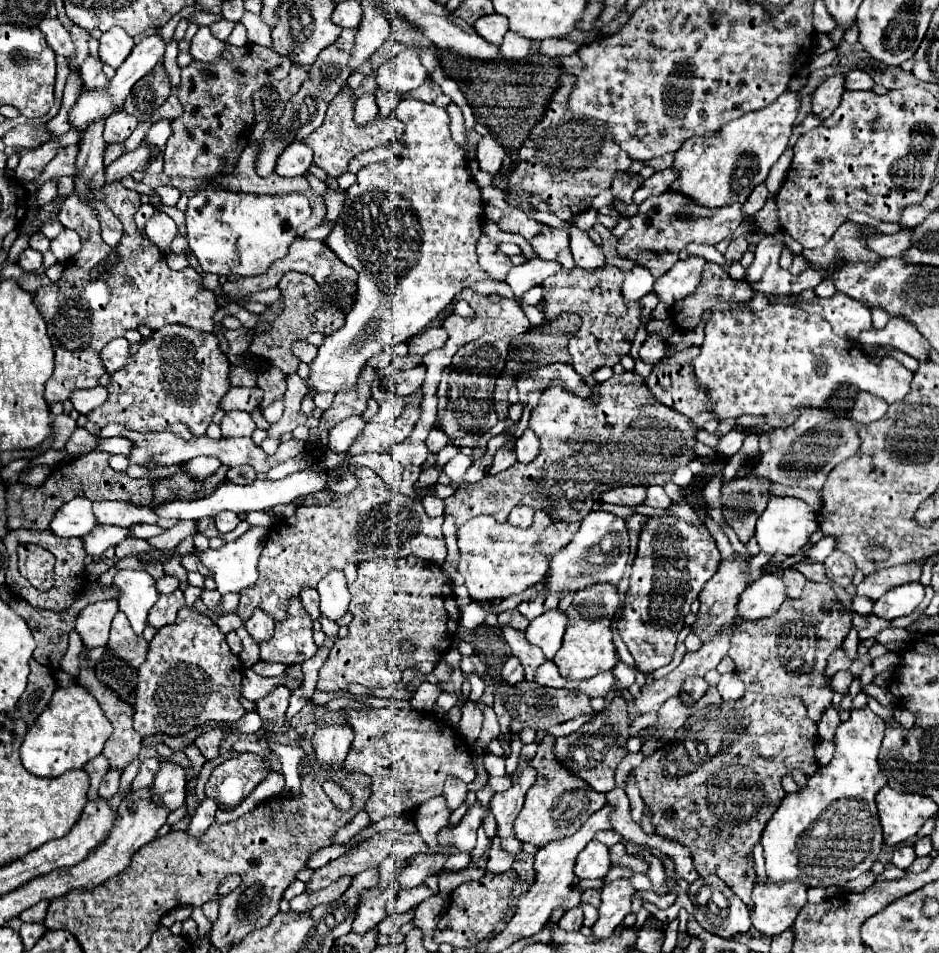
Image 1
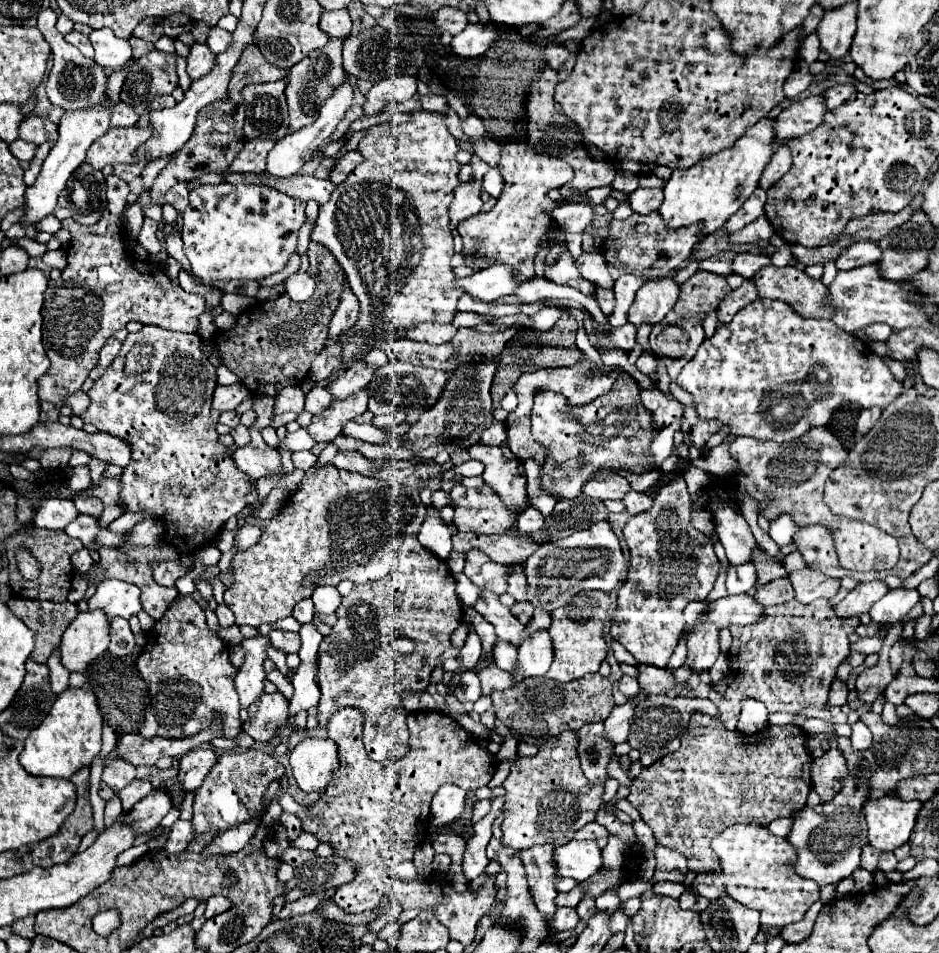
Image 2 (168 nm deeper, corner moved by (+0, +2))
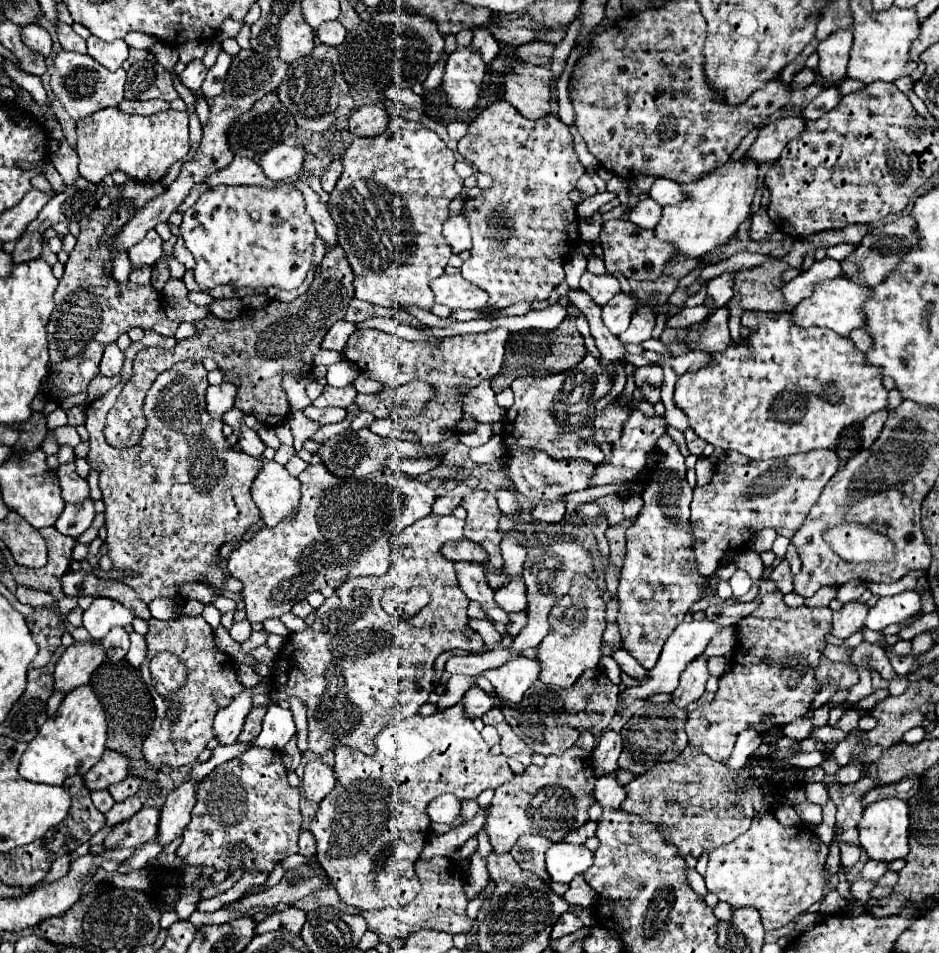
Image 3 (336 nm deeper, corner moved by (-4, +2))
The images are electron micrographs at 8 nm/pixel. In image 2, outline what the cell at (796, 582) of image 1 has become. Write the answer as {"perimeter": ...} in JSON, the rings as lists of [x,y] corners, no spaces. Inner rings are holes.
{"perimeter":[[[778,578],[778,580],[772,580],[772,582],[764,584],[754,596],[756,596],[756,600],[760,604],[774,606],[774,604],[782,604],[782,602],[794,600],[794,588],[792,588],[788,578]]]}

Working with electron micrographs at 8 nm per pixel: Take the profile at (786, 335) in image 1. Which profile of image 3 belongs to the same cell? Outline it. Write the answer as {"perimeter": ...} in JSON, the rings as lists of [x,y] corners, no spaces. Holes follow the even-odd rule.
{"perimeter":[[[744,312],[742,314],[742,326],[748,326],[750,330],[750,338],[740,340],[738,344],[730,344],[730,348],[722,354],[722,356],[712,356],[712,366],[710,368],[702,368],[698,372],[686,372],[682,376],[678,376],[676,382],[676,392],[674,392],[674,404],[676,408],[680,408],[686,416],[688,416],[688,424],[690,428],[708,444],[718,446],[722,450],[736,450],[752,460],[770,460],[770,458],[782,458],[782,456],[790,456],[790,454],[800,454],[800,452],[812,452],[812,450],[820,450],[820,448],[836,448],[836,440],[842,434],[844,428],[852,426],[852,424],[860,424],[864,422],[872,412],[884,410],[888,404],[888,390],[882,386],[882,378],[878,368],[868,366],[864,362],[864,354],[858,352],[854,348],[854,344],[848,338],[842,338],[836,332],[830,332],[828,328],[798,328],[794,324],[790,324],[790,314],[782,312],[778,314],[778,318],[768,318],[766,312]]]}

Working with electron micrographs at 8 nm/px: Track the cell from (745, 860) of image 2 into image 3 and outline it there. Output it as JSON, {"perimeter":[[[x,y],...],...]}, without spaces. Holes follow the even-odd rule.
{"perimeter":[[[756,812],[752,818],[752,826],[748,832],[740,834],[730,844],[716,848],[710,852],[708,868],[706,868],[706,886],[708,892],[714,892],[720,900],[728,902],[732,908],[756,908],[762,916],[764,930],[778,930],[808,912],[812,904],[816,904],[826,888],[826,876],[822,872],[824,862],[828,858],[828,844],[824,844],[814,830],[806,826],[782,826],[772,812]]]}

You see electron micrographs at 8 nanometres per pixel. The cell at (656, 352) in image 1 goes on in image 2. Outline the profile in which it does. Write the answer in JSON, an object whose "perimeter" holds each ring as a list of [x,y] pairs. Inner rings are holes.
{"perimeter":[[[642,352],[642,356],[636,362],[638,370],[644,372],[644,374],[648,374],[648,376],[656,370],[656,364],[658,364],[658,356],[654,352]]]}

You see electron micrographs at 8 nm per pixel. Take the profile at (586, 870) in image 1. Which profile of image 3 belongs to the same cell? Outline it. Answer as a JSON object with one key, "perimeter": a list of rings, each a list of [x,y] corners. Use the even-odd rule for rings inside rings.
{"perimeter":[[[556,842],[552,848],[548,848],[548,860],[546,860],[546,872],[552,882],[570,884],[570,880],[594,862],[594,854],[586,850],[584,846],[574,846],[566,842]]]}

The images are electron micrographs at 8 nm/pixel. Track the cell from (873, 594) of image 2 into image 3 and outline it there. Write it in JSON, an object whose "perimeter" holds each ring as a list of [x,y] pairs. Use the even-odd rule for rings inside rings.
{"perimeter":[[[848,602],[844,604],[842,610],[834,612],[832,616],[832,636],[836,638],[850,638],[854,632],[864,628],[864,618],[866,618],[866,604],[860,602]]]}

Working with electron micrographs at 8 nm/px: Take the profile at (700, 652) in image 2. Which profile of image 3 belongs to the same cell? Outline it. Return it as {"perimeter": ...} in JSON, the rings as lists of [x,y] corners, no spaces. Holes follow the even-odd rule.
{"perimeter":[[[698,656],[698,660],[692,660],[688,668],[680,674],[680,684],[672,694],[672,702],[678,708],[686,708],[688,704],[696,702],[704,694],[704,684],[708,680],[708,668],[706,658]]]}

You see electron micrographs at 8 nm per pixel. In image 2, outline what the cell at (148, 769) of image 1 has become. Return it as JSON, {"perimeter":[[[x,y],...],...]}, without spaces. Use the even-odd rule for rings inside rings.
{"perimeter":[[[134,778],[124,790],[120,790],[122,808],[124,808],[126,812],[130,812],[132,806],[134,806],[136,802],[140,802],[150,790],[152,790],[152,784],[150,784],[148,780],[138,780],[138,778]]]}

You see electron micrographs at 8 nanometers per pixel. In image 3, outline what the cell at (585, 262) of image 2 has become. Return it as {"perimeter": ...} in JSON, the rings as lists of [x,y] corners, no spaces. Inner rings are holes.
{"perimeter":[[[584,272],[580,280],[580,288],[590,294],[592,302],[596,302],[598,306],[604,306],[608,300],[612,300],[620,292],[620,282],[610,274],[594,276],[590,272]]]}

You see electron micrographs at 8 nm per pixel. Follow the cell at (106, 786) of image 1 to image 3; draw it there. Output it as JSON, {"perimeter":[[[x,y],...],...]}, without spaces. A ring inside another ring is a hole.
{"perimeter":[[[96,790],[96,792],[92,792],[92,802],[94,802],[94,806],[96,806],[102,814],[106,814],[106,812],[114,806],[114,798],[110,796],[108,790]]]}

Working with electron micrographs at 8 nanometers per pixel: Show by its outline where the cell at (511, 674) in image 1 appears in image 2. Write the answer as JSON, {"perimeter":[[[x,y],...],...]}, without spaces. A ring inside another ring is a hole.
{"perimeter":[[[496,664],[478,672],[478,678],[482,682],[482,694],[490,694],[492,690],[506,690],[506,688],[514,686],[512,674],[506,670],[500,670]]]}

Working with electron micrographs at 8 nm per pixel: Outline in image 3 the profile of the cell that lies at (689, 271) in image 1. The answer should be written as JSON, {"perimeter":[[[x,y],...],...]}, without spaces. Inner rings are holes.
{"perimeter":[[[652,296],[650,302],[642,304],[640,306],[640,312],[636,312],[632,316],[632,322],[630,322],[630,328],[626,332],[622,332],[620,342],[622,344],[642,344],[644,340],[652,338],[652,328],[654,328],[654,320],[656,320],[656,314],[650,310],[650,304],[658,304],[658,296]]]}

